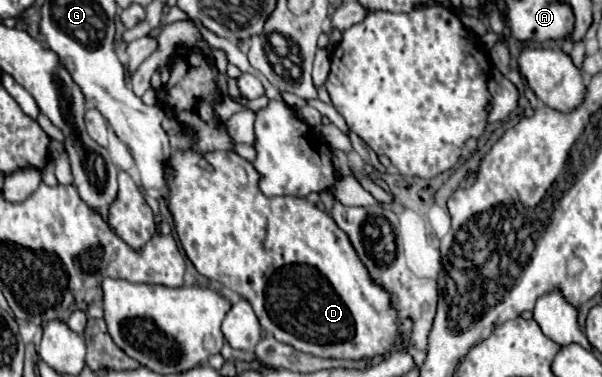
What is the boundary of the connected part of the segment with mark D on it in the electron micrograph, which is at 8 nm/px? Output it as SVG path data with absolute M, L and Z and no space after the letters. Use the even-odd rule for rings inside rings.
M196 149L176 151L164 161L164 175L166 175L168 209L172 213L178 239L180 239L182 249L186 251L188 259L194 263L198 273L202 273L204 277L222 283L230 291L240 293L254 307L256 317L260 319L260 325L262 325L262 329L266 333L272 333L278 341L284 341L284 343L292 345L294 349L300 349L304 353L312 353L312 355L318 355L318 357L338 357L338 359L376 357L376 355L382 355L388 349L396 349L396 347L402 345L402 341L398 337L396 311L390 309L388 293L384 293L384 289L380 289L380 285L376 285L368 277L368 273L364 273L364 265L360 265L360 259L356 257L356 251L352 249L352 243L348 241L346 233L342 229L338 229L338 225L334 223L334 219L326 211L320 211L314 203L310 203L306 199L300 201L296 197L272 197L272 199L264 197L264 193L260 193L260 189L258 189L258 173L256 173L256 169L252 167L250 161L242 159L234 151L206 151L206 153L200 153ZM200 159L206 159L212 165L212 169L202 169L198 165Z

